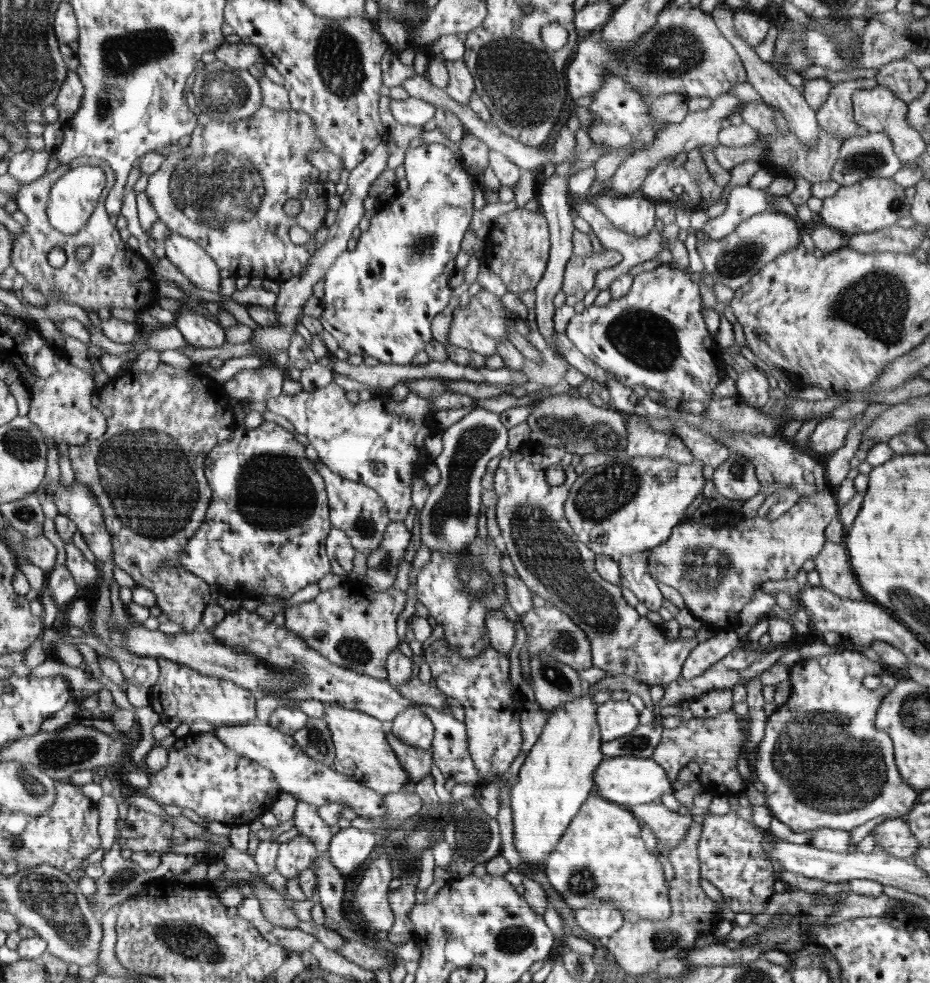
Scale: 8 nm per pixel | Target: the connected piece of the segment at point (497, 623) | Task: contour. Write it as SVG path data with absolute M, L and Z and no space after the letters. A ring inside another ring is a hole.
M490 612L486 616L486 631L490 632L488 639L492 653L509 658L516 641L516 630L504 612Z

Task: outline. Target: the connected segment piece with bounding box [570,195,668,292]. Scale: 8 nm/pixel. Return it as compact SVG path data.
M571 195L570 207L572 207L575 216L582 217L588 222L588 224L590 224L594 234L598 237L598 240L600 240L604 249L618 251L623 256L623 260L620 264L603 269L598 275L596 275L596 279L594 279L594 287L596 287L599 292L601 290L608 290L616 278L627 274L628 271L636 265L654 259L654 257L657 254L660 254L662 250L668 248L668 239L655 228L647 235L641 237L629 235L628 233L621 231L619 228L616 228L608 219L606 219L606 216L602 214L601 211L598 211L598 207L589 203L588 200L578 198L577 195Z

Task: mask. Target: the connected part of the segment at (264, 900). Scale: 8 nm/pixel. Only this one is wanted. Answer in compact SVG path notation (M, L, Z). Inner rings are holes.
M250 880L254 898L260 901L262 914L266 920L273 922L277 927L296 928L300 924L295 911L288 908L285 900L267 885L264 881Z

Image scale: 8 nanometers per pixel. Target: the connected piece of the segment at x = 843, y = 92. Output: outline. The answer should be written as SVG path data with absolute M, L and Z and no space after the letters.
M856 80L831 82L830 94L824 104L816 112L819 127L824 128L826 133L836 133L842 137L866 135L864 127L854 122L854 109L851 96L856 89L872 89L877 85L877 80L868 80L872 84L866 85Z

